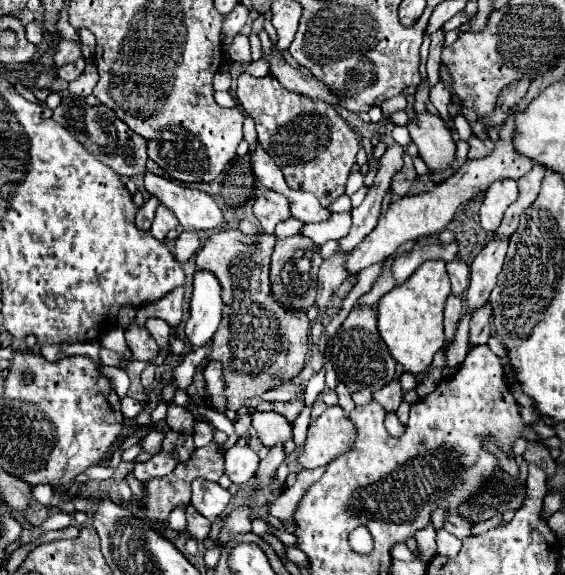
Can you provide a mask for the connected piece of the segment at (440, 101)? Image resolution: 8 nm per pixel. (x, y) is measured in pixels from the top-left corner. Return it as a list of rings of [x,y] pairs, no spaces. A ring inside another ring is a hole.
[[[440,76],[440,80],[438,80],[438,84],[436,86],[432,86],[432,90],[430,90],[430,102],[434,104],[434,108],[438,110],[438,114],[440,114],[440,118],[445,123],[445,126],[450,129],[449,124],[449,114],[448,114],[448,104],[450,104],[450,100],[452,100],[452,94],[446,90],[446,86],[444,86],[444,80],[442,80],[442,76]]]

